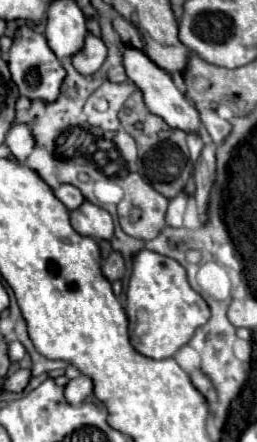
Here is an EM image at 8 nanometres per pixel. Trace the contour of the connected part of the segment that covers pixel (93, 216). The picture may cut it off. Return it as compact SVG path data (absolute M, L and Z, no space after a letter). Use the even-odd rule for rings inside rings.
M88 200L80 208L70 212L70 220L74 230L82 236L88 236L94 240L110 240L114 236L112 216L104 208Z

